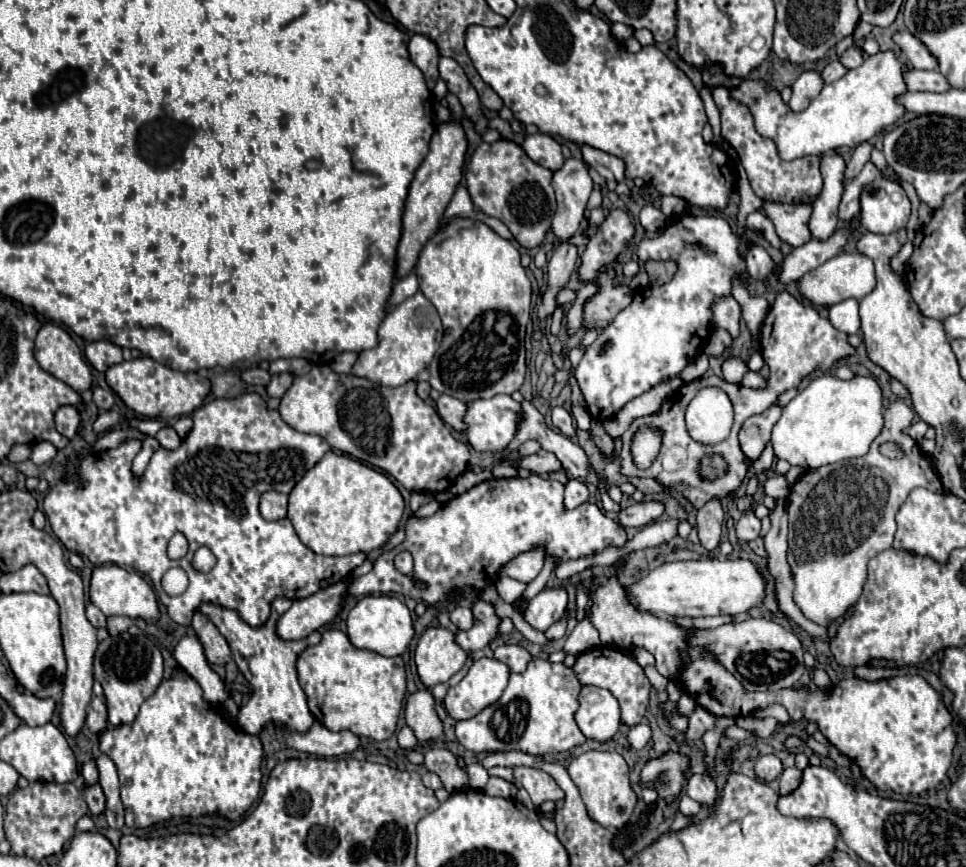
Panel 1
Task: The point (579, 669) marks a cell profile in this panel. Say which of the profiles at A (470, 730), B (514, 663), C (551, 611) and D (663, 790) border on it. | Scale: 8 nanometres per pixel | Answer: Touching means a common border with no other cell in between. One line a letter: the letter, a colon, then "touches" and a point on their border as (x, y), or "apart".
A: touches (575, 676)
B: apart
C: apart
D: apart

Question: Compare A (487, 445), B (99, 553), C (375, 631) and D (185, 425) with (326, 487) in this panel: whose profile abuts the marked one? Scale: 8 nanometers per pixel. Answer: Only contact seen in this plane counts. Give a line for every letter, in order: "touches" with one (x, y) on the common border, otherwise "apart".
A: apart
B: touches (315, 551)
C: apart
D: apart

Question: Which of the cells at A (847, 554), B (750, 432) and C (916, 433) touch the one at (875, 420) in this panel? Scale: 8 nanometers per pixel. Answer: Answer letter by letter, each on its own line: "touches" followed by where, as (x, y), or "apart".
A: touches (858, 456)
B: touches (774, 425)
C: apart

